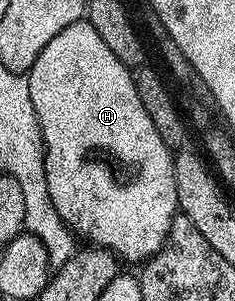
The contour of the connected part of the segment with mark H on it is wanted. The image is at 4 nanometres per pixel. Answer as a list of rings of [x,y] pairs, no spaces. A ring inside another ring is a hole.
[[[80,19],[49,39],[26,78],[39,124],[45,183],[57,215],[72,233],[87,240],[84,242],[109,250],[120,262],[146,262],[162,248],[171,220],[177,216],[179,200],[172,150],[153,127],[153,119],[137,95],[132,70],[105,47],[86,19]]]

